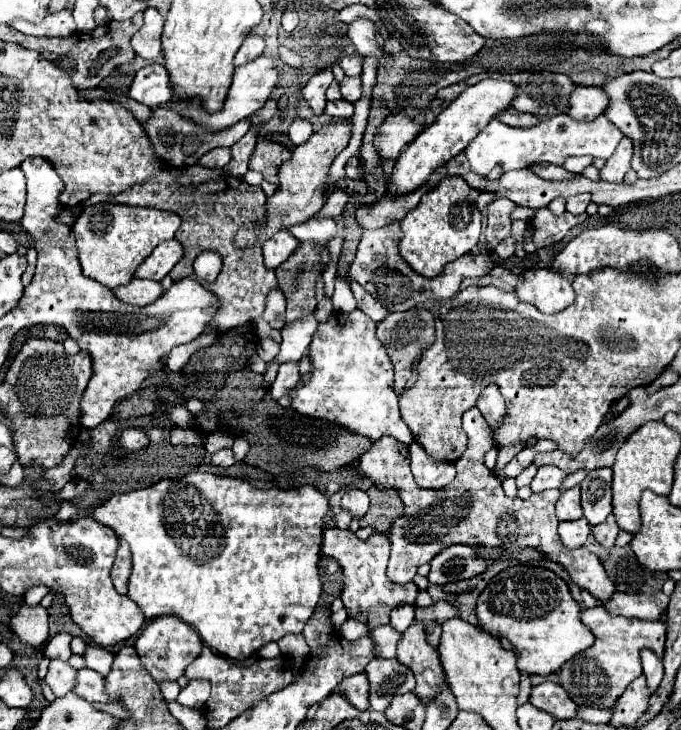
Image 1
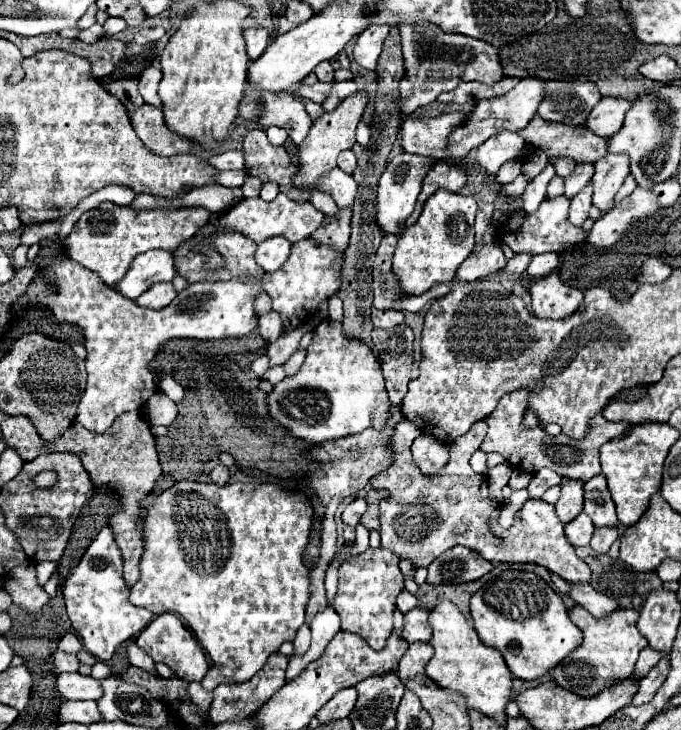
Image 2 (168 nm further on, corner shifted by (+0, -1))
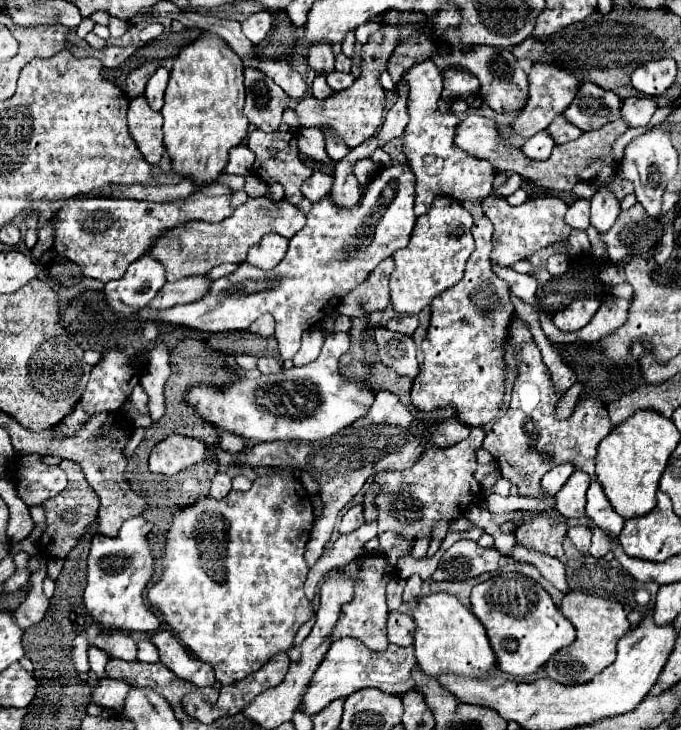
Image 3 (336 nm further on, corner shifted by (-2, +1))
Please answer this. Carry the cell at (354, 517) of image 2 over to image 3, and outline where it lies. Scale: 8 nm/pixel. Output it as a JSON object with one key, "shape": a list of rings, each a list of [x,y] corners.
{"shape":[[[353,505],[341,519],[341,525],[339,525],[339,533],[345,535],[345,533],[351,533],[355,529],[359,529],[363,525],[363,505]]]}

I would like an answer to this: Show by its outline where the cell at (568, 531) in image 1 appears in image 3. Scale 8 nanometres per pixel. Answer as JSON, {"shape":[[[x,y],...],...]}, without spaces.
{"shape":[[[571,527],[567,531],[567,537],[573,541],[573,545],[583,551],[589,553],[589,545],[591,545],[591,527]]]}

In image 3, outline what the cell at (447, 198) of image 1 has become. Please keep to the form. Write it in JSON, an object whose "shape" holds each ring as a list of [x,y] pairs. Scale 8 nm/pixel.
{"shape":[[[439,195],[429,211],[417,217],[409,245],[395,251],[393,255],[395,271],[391,273],[389,289],[395,311],[415,315],[423,307],[427,307],[433,297],[461,281],[465,263],[475,247],[471,237],[471,225],[471,213],[463,207],[463,203],[451,199],[449,195]]]}

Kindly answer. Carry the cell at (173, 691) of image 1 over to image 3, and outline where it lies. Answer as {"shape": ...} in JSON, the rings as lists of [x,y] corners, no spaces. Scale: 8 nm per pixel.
{"shape":[[[101,633],[93,639],[93,645],[107,651],[113,657],[123,661],[137,661],[137,645],[125,633]]]}

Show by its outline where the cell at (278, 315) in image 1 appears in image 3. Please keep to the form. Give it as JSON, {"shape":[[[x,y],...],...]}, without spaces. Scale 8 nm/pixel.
{"shape":[[[261,315],[251,327],[249,327],[249,331],[253,331],[253,333],[257,333],[257,335],[261,335],[261,337],[271,337],[273,335],[273,331],[275,331],[275,321],[273,321],[273,315]]]}

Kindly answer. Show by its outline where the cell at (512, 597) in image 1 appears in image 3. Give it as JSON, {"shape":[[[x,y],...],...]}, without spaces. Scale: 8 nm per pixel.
{"shape":[[[499,573],[471,593],[471,611],[483,623],[501,671],[517,677],[533,675],[551,655],[575,641],[575,627],[565,619],[551,595],[531,577]]]}

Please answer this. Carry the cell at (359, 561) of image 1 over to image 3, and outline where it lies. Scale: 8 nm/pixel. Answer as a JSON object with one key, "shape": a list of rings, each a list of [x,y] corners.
{"shape":[[[363,555],[359,559],[351,559],[339,567],[349,579],[355,581],[355,595],[349,603],[341,607],[341,617],[333,629],[333,637],[355,637],[363,641],[371,651],[385,651],[389,647],[387,641],[387,603],[385,603],[385,589],[391,579],[395,579],[395,567],[389,563],[385,555]]]}

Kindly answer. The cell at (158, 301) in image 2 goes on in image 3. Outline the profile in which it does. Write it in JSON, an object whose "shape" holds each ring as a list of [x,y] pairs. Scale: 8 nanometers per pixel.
{"shape":[[[187,277],[179,279],[175,283],[165,283],[155,299],[149,303],[151,309],[169,309],[173,303],[191,303],[199,297],[203,297],[209,289],[211,281],[205,277]]]}

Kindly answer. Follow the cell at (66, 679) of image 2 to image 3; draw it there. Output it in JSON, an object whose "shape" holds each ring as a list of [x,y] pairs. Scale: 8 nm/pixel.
{"shape":[[[105,677],[105,679],[99,679],[97,685],[91,689],[91,699],[95,705],[121,711],[127,693],[129,693],[129,685],[125,681]]]}

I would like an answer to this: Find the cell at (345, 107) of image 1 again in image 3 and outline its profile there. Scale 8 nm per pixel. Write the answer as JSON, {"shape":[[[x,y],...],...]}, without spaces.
{"shape":[[[333,71],[327,75],[327,85],[331,87],[331,91],[343,91],[347,87],[351,87],[355,81],[355,77],[351,73],[339,73],[339,71]]]}

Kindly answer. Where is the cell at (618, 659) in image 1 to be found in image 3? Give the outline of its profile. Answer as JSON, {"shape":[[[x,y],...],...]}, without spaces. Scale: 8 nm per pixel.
{"shape":[[[567,593],[561,601],[561,613],[575,625],[577,639],[573,645],[557,651],[545,665],[545,671],[551,679],[563,685],[579,685],[589,683],[595,675],[603,671],[603,667],[611,665],[615,661],[615,645],[617,641],[627,635],[627,629],[631,629],[631,623],[627,615],[631,613],[631,607],[625,607],[623,603],[609,601],[603,597],[587,595],[587,593]]]}

